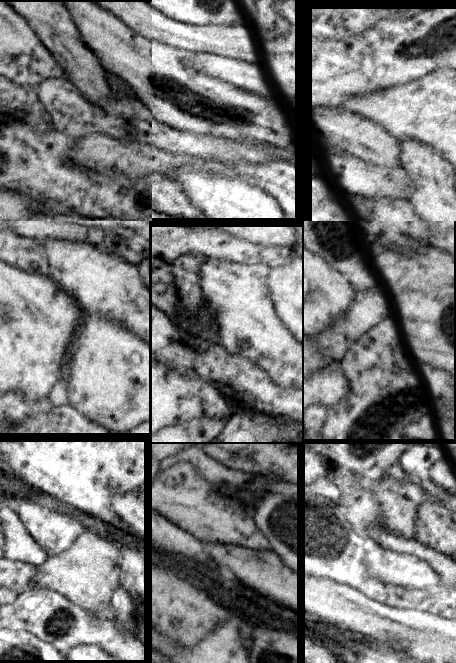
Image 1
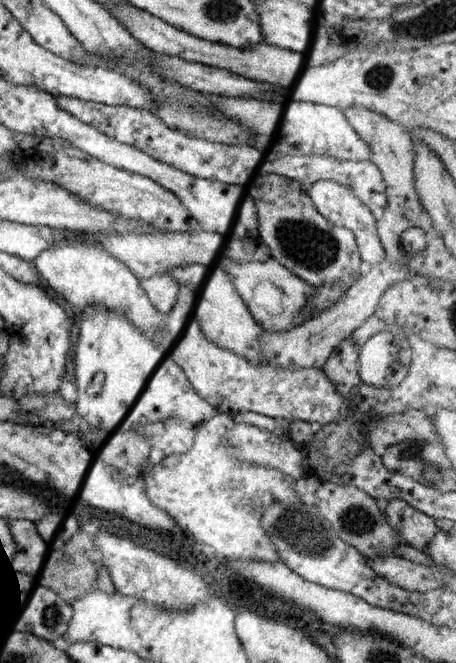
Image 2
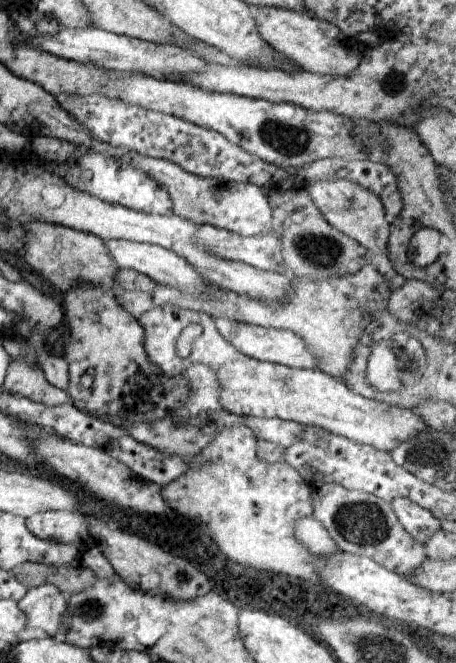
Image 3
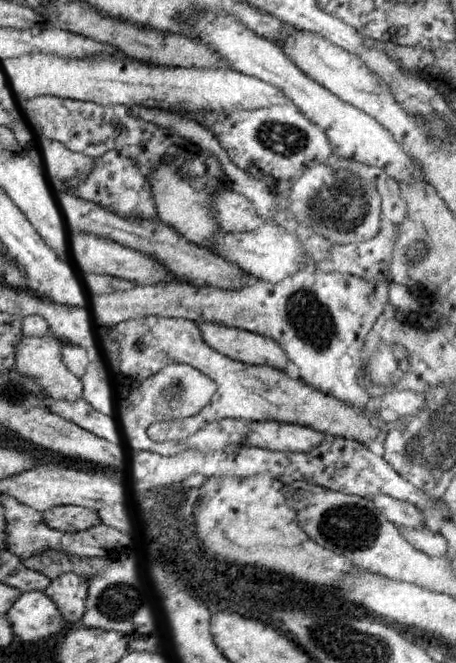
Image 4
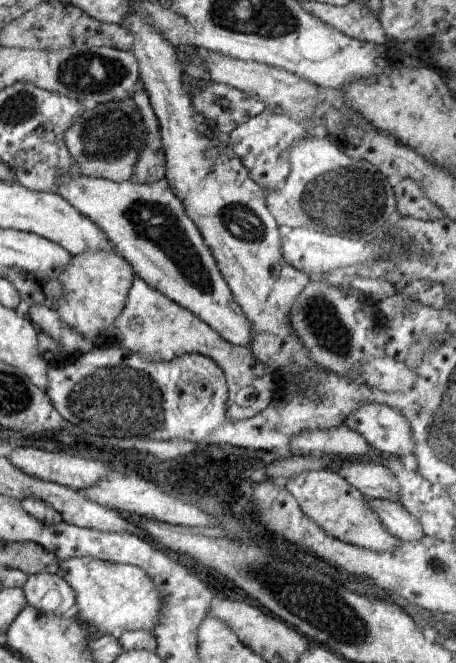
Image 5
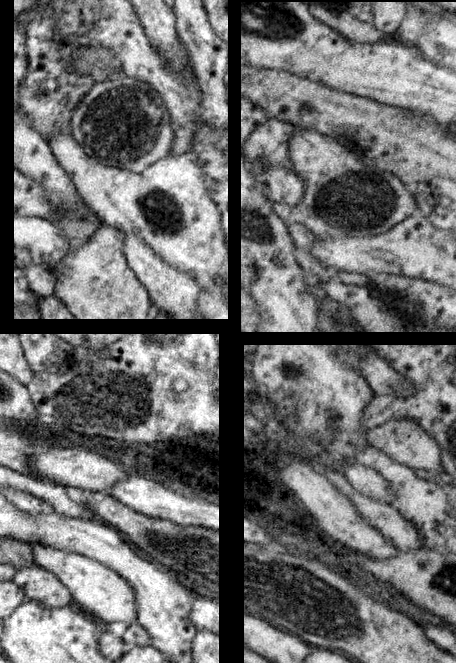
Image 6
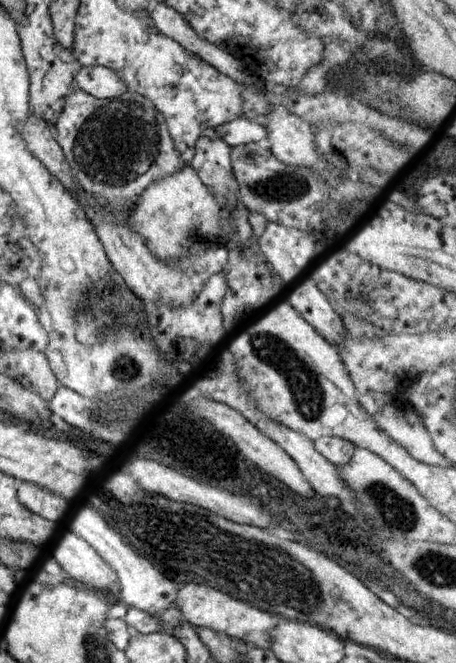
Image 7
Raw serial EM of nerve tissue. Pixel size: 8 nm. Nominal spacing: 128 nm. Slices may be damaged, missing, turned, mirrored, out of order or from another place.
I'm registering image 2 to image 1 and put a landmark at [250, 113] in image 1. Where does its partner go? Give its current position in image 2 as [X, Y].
[253, 131]

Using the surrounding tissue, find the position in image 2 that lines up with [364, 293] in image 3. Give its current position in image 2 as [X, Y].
[356, 289]

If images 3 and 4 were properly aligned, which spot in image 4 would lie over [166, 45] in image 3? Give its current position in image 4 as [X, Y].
[151, 50]

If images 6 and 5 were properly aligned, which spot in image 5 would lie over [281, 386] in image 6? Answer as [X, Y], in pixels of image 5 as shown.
[266, 373]

